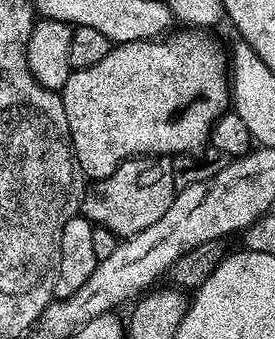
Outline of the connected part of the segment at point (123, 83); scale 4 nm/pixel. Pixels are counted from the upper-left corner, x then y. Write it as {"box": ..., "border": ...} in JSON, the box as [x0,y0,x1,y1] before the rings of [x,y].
{"box":[61,36,231,181],"border":[[[179,36],[176,40],[167,40],[171,38],[156,38],[154,40],[138,40],[128,44],[117,44],[112,47],[101,62],[95,63],[88,68],[76,68],[72,71],[70,78],[65,82],[61,90],[63,105],[65,106],[65,118],[69,122],[69,134],[71,135],[71,144],[75,148],[75,161],[79,164],[79,171],[88,181],[100,180],[117,166],[121,166],[125,160],[134,160],[136,156],[166,156],[172,154],[191,154],[196,150],[202,149],[208,143],[211,135],[211,125],[228,111],[229,101],[231,99],[231,90],[229,87],[229,64],[225,59],[225,52],[222,52],[215,44],[206,44],[199,36]]]}

